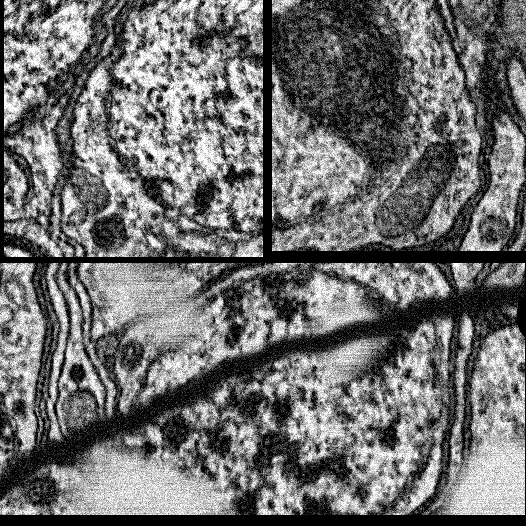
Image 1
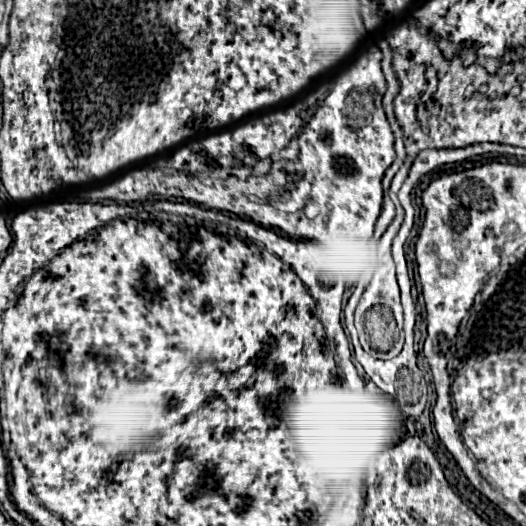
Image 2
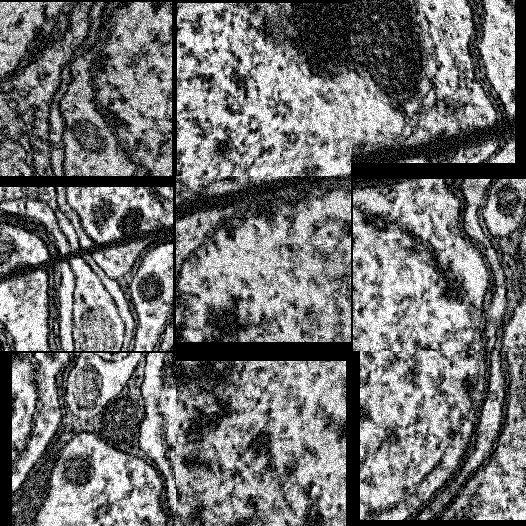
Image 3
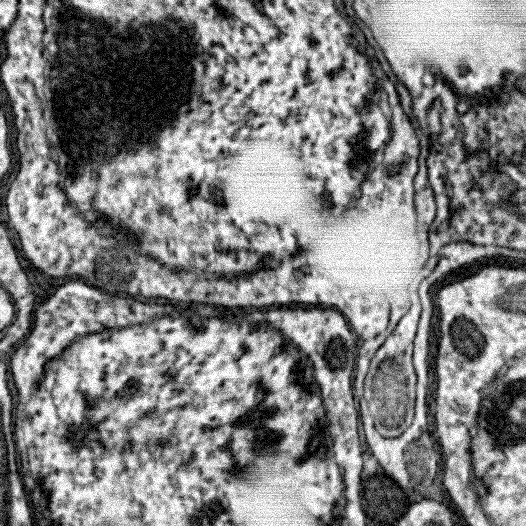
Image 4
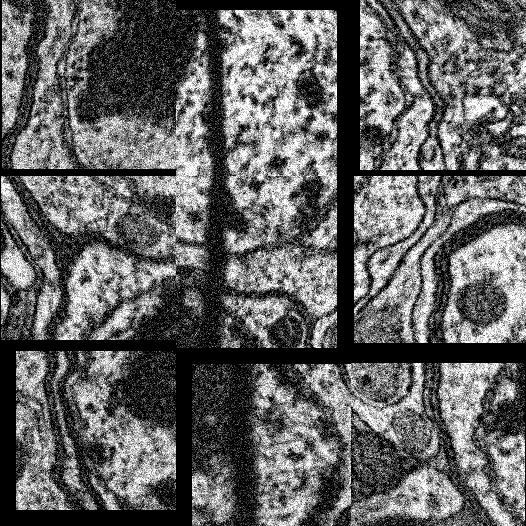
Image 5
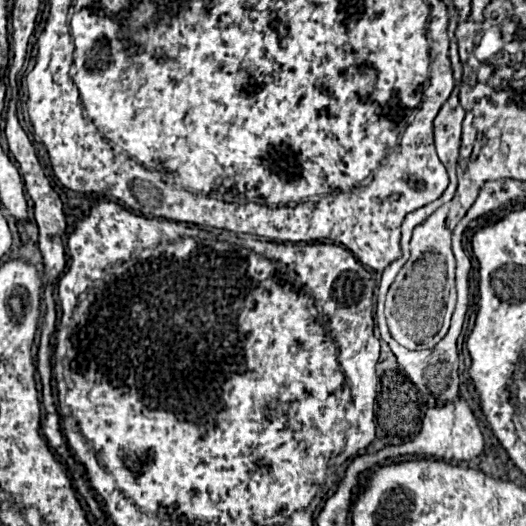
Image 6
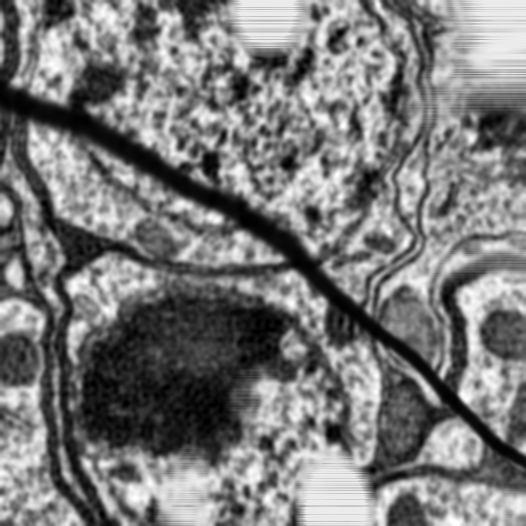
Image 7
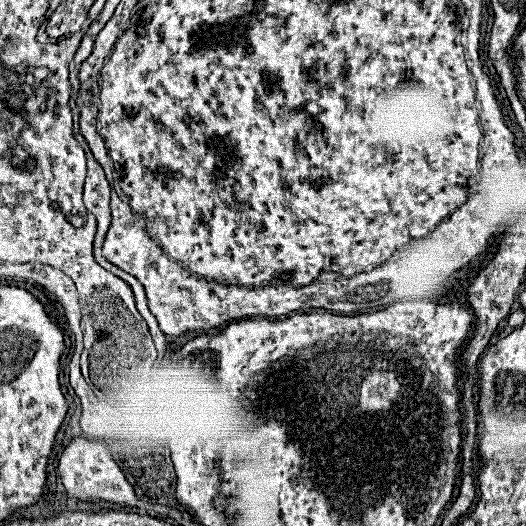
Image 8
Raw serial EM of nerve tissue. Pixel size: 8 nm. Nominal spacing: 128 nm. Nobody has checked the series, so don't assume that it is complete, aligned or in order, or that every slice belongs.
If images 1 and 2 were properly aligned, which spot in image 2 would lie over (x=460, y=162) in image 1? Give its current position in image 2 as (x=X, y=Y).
(x=19, y=158)

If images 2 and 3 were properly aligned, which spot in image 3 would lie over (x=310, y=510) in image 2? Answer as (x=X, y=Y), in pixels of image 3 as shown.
(x=197, y=520)

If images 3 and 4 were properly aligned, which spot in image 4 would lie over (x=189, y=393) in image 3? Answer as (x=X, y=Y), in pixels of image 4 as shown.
(x=297, y=471)

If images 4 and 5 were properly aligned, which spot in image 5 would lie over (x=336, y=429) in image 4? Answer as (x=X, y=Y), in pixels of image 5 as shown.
(x=331, y=402)

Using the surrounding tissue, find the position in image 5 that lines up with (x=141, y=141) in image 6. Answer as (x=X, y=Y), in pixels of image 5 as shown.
(x=137, y=186)

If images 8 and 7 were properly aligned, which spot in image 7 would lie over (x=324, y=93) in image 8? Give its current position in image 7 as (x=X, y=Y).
(x=187, y=91)

